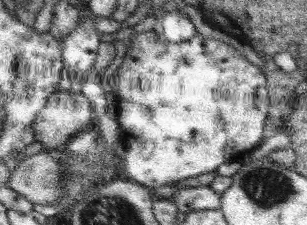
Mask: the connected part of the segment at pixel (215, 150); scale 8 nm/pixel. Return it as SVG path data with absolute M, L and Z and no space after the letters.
M159 30L143 32L132 36L130 39L130 47L126 51L126 55L118 69L118 92L116 92L117 100L117 122L121 131L122 140L126 149L124 157L124 170L128 174L128 180L142 184L147 188L155 188L176 184L188 178L200 176L202 174L216 172L218 166L229 160L234 160L242 154L257 154L257 148L264 133L264 125L266 125L266 117L272 113L273 105L269 101L269 91L267 87L267 79L265 74L246 59L241 51L234 47L230 47L226 43L220 43L219 40L213 38L202 37L199 33L194 35L188 41L180 41L180 43L172 43L168 40L160 41L159 37L154 34Z

